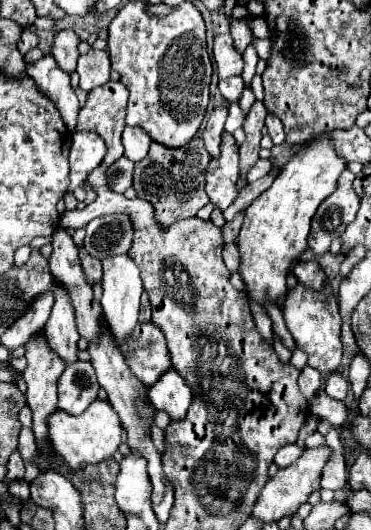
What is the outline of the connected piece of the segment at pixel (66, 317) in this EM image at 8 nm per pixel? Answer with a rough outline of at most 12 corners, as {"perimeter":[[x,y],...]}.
{"perimeter":[[52,283],[54,307],[46,323],[50,347],[76,361],[76,309],[60,283]]}

